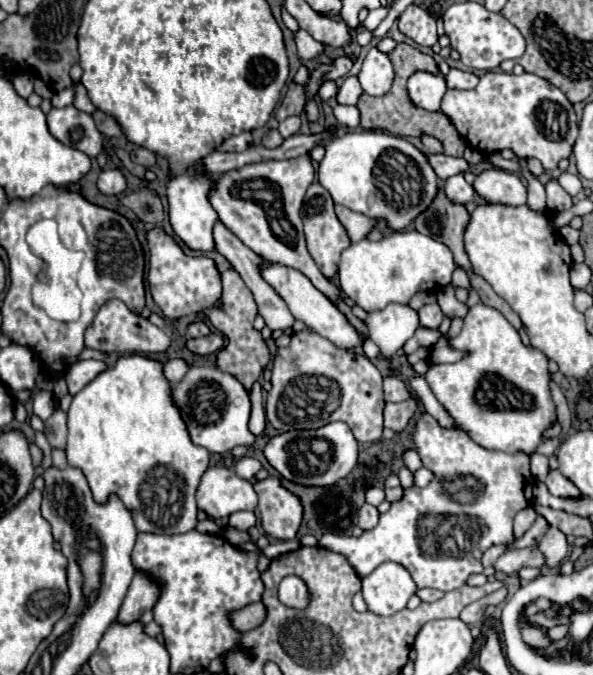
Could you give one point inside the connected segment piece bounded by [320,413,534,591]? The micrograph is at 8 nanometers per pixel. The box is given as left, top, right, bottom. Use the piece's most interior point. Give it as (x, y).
(476, 493)

